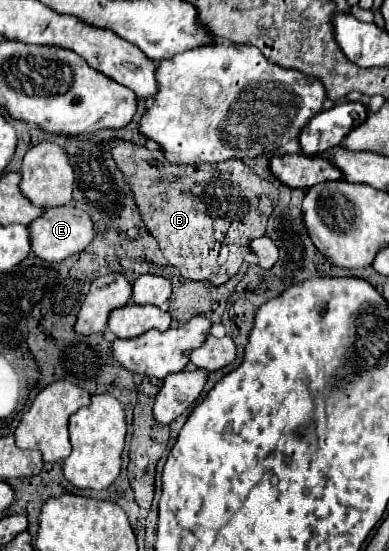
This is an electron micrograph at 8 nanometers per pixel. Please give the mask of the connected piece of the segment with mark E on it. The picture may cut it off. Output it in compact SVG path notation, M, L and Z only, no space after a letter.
M63 205L63 207L51 207L45 209L45 213L41 217L37 217L37 221L31 221L27 225L29 229L29 241L31 241L31 251L43 259L43 261L63 261L75 253L81 253L93 239L93 223L89 219L87 213L83 213L81 209L75 209L71 205Z

